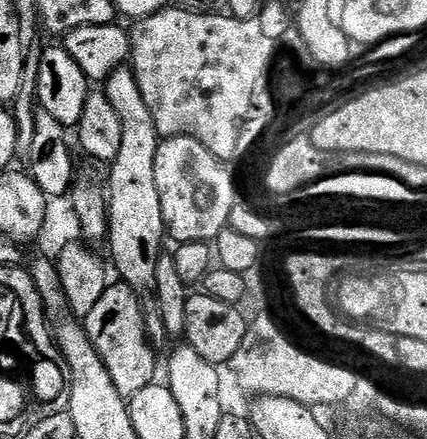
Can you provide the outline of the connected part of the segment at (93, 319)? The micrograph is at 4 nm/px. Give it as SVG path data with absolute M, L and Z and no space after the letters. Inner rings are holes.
M111 282L84 319L84 326L96 353L100 353L100 361L104 361L104 369L108 369L108 377L112 377L112 385L124 397L140 393L140 389L155 382L154 370L157 367L159 370L160 363L154 360L154 351L150 348L152 340L146 333L142 300L128 284Z

